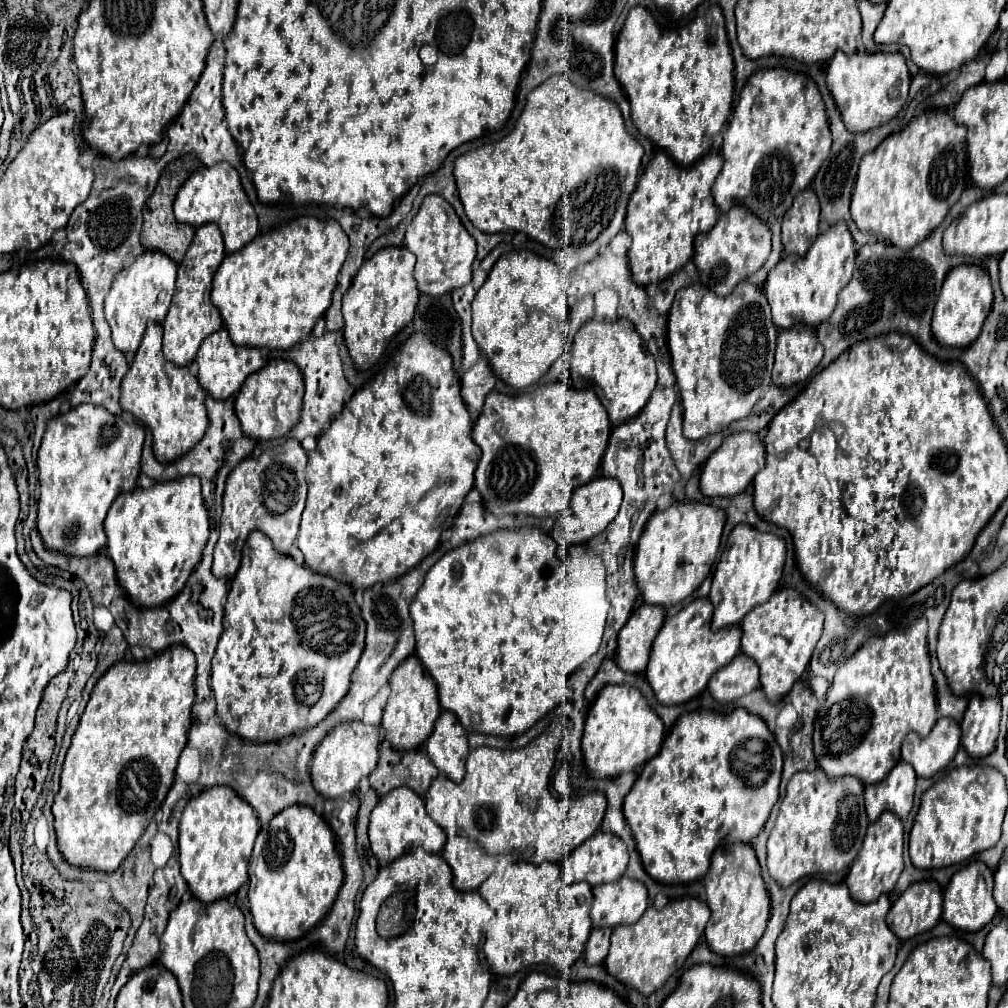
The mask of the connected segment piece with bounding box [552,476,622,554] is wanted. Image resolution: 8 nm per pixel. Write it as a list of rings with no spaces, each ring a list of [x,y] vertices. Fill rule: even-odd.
[[[602,476],[602,478],[594,478],[586,486],[580,486],[574,492],[574,498],[572,498],[572,506],[570,506],[572,516],[562,516],[552,530],[552,538],[558,546],[558,554],[570,544],[588,542],[590,538],[604,532],[606,526],[616,518],[616,514],[620,510],[620,504],[622,504],[622,488],[620,488],[620,482],[614,480],[614,478],[604,478]]]

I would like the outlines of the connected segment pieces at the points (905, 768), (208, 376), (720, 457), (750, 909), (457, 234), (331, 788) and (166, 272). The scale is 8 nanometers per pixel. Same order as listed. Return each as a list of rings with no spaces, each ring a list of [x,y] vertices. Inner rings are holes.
[[[898,762],[882,782],[866,786],[864,798],[870,822],[876,822],[886,810],[894,812],[898,818],[906,818],[914,802],[914,784],[914,768],[906,762]]]
[[[220,328],[218,332],[210,334],[202,342],[202,346],[196,354],[196,364],[198,364],[198,382],[200,382],[200,386],[214,400],[226,400],[226,398],[234,398],[238,394],[238,390],[242,388],[242,382],[250,374],[254,374],[254,370],[260,370],[264,366],[264,358],[262,358],[258,348],[234,346],[234,342],[230,342],[230,336],[228,336],[226,328]]]
[[[736,432],[728,436],[722,446],[704,462],[702,474],[700,474],[700,490],[704,496],[736,496],[746,490],[746,486],[752,482],[758,470],[766,464],[764,458],[764,444],[758,438],[758,434],[746,434],[746,432]]]
[[[728,844],[728,846],[718,848],[712,854],[712,864],[710,864],[710,870],[704,878],[704,884],[706,884],[708,908],[712,910],[710,922],[704,931],[708,948],[720,956],[738,956],[738,954],[754,950],[754,946],[762,938],[768,918],[770,918],[770,896],[764,886],[764,880],[760,876],[760,866],[758,866],[758,858],[754,854],[754,848],[750,844]]]
[[[438,194],[426,196],[418,214],[406,228],[404,246],[416,256],[414,278],[418,290],[428,296],[442,296],[472,280],[472,264],[476,260],[476,240],[468,234],[454,208]]]
[[[362,722],[338,724],[314,752],[312,758],[312,784],[326,798],[340,798],[344,794],[354,794],[358,784],[376,768],[378,764],[378,726],[368,726]]]
[[[144,252],[130,266],[126,266],[122,272],[116,274],[112,288],[106,296],[106,308],[104,308],[106,320],[112,328],[112,340],[116,350],[124,354],[136,354],[146,326],[152,322],[156,324],[164,322],[174,294],[176,268],[178,268],[176,262],[170,260],[168,256],[160,252]],[[162,292],[164,292],[164,300],[160,300]]]

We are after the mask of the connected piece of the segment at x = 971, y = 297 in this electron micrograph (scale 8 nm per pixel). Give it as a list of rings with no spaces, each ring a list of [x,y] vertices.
[[[972,264],[956,266],[950,274],[946,274],[946,282],[942,284],[942,290],[934,308],[932,334],[940,346],[968,348],[982,332],[982,324],[990,314],[990,308],[992,308],[992,284],[990,284],[988,272]]]

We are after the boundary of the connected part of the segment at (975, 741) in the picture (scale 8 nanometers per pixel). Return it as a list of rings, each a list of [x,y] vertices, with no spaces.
[[[972,696],[962,720],[962,746],[970,758],[992,754],[1000,728],[1000,700]]]

